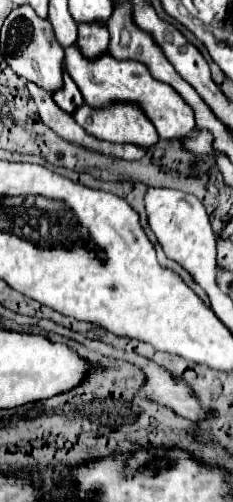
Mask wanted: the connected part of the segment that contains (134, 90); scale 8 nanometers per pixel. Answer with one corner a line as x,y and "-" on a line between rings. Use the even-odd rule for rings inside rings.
75,42
69,48
65,48
65,68
71,74
71,78
75,80
75,84
79,86
83,100
87,104
101,108
113,100
137,102
143,108
143,112
147,114
147,118
153,122
153,126
157,128
159,138
163,138
163,140
187,136
187,132
191,132
195,128
193,110
189,108
189,104
185,104
185,100
181,100
181,96
177,96
177,92
173,92
173,88
169,88
169,84
165,84
161,80
153,80
149,76
149,68
145,68
145,64
141,64
141,62
117,60
109,52
97,56
95,60
89,60
83,56
83,52
77,48
77,42

